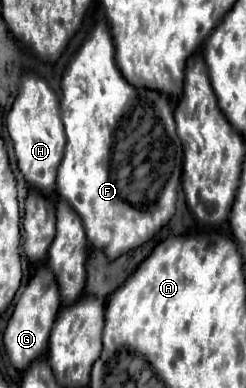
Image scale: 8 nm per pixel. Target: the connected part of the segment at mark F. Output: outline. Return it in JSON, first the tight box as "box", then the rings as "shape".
{"box":[56,24,182,260],"shape":[[[96,24],[62,76],[60,108],[62,108],[62,124],[64,124],[64,132],[66,132],[66,152],[64,152],[64,160],[58,168],[58,184],[56,184],[58,196],[62,200],[66,200],[70,204],[70,208],[82,218],[90,246],[96,250],[102,250],[108,256],[108,260],[116,260],[122,254],[146,244],[162,226],[166,226],[170,222],[170,218],[176,212],[176,194],[178,194],[178,186],[180,186],[180,176],[182,176],[182,144],[180,144],[180,140],[176,136],[176,128],[174,128],[174,102],[166,100],[166,96],[158,96],[158,92],[146,92],[146,90],[134,88],[132,84],[126,84],[126,80],[122,78],[122,74],[118,72],[116,64],[114,64],[114,42],[112,42],[110,30],[106,24]]]}

